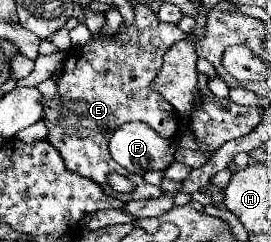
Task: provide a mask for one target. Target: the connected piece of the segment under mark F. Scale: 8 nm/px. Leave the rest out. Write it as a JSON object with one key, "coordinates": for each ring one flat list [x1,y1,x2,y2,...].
{"coordinates":[[127,122,109,140,111,158,131,174,165,170,173,162,177,144,161,138,145,122]]}

